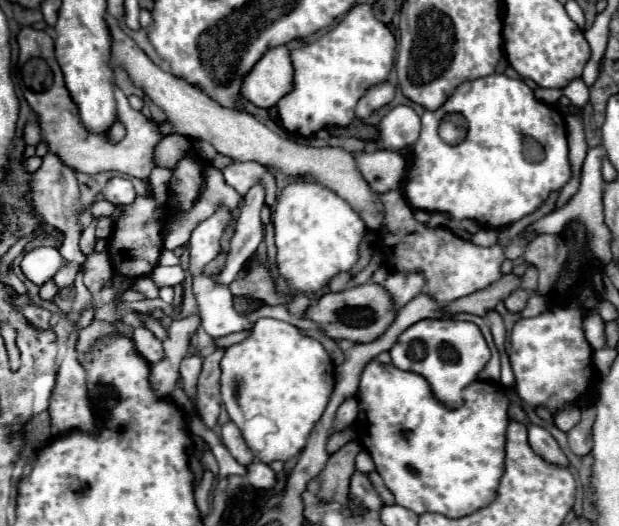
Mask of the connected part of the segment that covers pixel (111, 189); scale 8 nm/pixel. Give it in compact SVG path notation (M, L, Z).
M111 178L103 190L103 196L117 206L127 206L127 204L135 202L135 198L137 198L135 188L129 178Z

